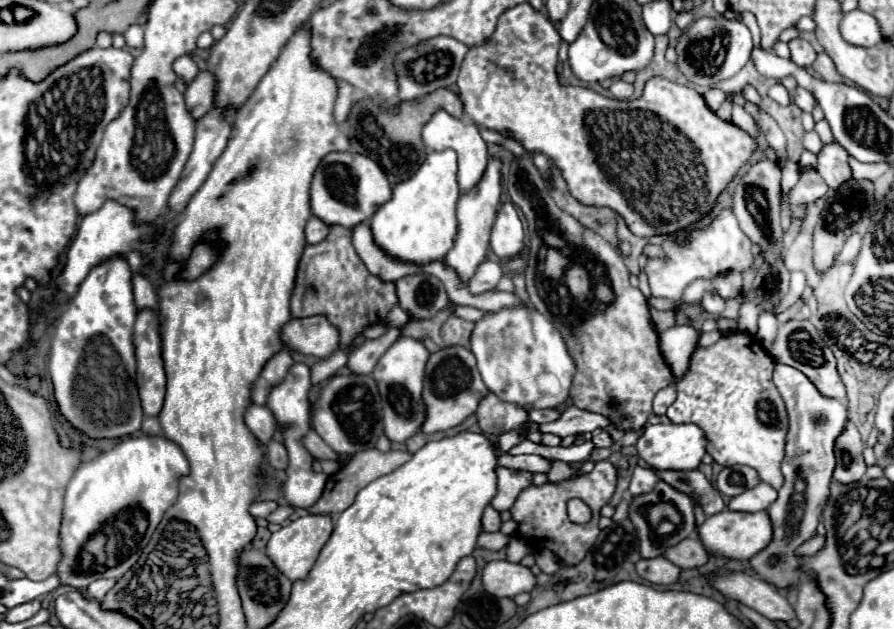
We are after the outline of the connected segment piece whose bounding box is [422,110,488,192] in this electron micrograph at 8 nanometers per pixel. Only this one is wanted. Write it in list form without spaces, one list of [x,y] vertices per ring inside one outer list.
[[[438,110],[422,128],[422,140],[428,150],[446,150],[452,148],[458,154],[458,184],[462,192],[468,192],[484,174],[488,162],[488,148],[480,136],[480,130],[474,122],[466,118],[454,118],[444,110]]]

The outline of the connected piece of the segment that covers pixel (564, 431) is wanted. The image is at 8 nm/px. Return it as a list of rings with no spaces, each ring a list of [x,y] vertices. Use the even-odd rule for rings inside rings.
[[[568,406],[558,420],[554,422],[546,422],[540,424],[538,430],[542,434],[556,434],[560,438],[570,436],[570,434],[584,434],[584,432],[594,432],[596,428],[606,428],[608,426],[608,418],[594,414],[594,412],[586,412],[580,410],[576,406]]]

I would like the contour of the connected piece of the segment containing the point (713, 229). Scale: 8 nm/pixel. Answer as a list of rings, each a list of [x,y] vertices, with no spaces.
[[[724,208],[706,228],[692,230],[684,242],[678,242],[674,238],[664,240],[664,244],[662,244],[664,258],[650,258],[644,268],[648,282],[650,282],[652,296],[666,298],[666,294],[682,294],[686,284],[690,284],[698,278],[708,280],[708,278],[714,278],[728,270],[736,270],[736,272],[752,270],[756,256],[752,254],[750,246],[752,246],[752,242],[736,224],[734,212],[730,208]]]

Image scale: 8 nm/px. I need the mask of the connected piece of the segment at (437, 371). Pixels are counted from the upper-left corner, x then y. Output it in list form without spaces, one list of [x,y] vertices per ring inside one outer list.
[[[450,346],[444,350],[438,350],[430,356],[426,364],[426,376],[424,376],[424,404],[428,404],[428,420],[424,422],[422,432],[442,432],[448,428],[454,428],[462,424],[468,416],[472,416],[480,404],[482,398],[486,398],[490,390],[484,386],[476,356],[464,348],[464,346]]]

